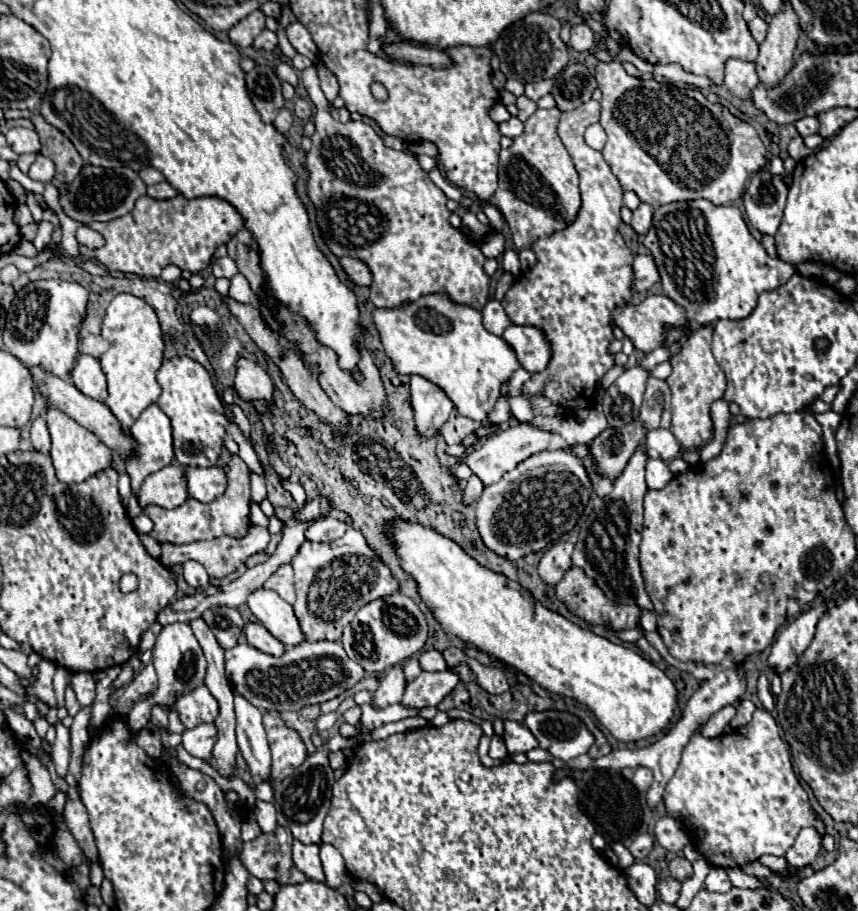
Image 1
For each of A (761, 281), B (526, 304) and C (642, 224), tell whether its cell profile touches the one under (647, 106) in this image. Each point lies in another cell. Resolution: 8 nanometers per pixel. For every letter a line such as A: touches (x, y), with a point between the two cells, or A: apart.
A: touches (696, 198)
B: touches (612, 171)
C: touches (649, 204)

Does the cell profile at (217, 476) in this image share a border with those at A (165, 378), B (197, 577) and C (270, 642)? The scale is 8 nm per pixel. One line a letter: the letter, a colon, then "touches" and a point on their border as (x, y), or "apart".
A: touches (200, 466)
B: apart
C: apart

